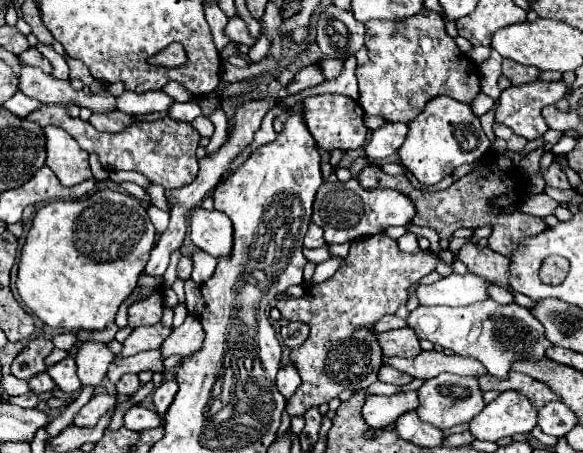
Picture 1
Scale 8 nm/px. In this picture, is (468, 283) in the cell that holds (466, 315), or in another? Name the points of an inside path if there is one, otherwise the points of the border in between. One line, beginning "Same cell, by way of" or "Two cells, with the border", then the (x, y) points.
Two cells, with the border (420, 305), (450, 307), (470, 306), (475, 302), (487, 301), (490, 297)

